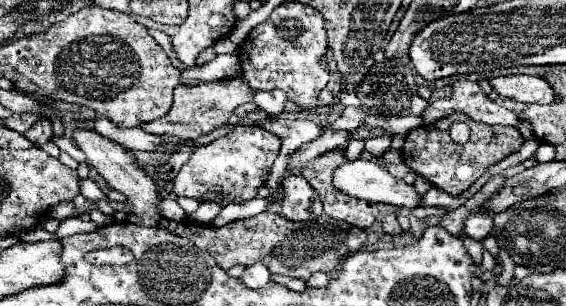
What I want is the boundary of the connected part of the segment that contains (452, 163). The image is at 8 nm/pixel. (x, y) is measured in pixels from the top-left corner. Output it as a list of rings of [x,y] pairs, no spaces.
[[[450,114],[446,118],[436,120],[434,124],[420,126],[406,134],[404,146],[402,146],[402,158],[412,168],[412,172],[424,176],[430,184],[442,188],[444,192],[452,196],[464,192],[476,178],[480,178],[486,166],[500,162],[512,152],[518,152],[524,142],[522,134],[512,126],[490,126],[490,124],[480,124],[466,118],[466,124],[470,126],[470,140],[466,144],[456,144],[452,142],[448,128],[454,120],[464,120],[464,118],[466,118],[464,114],[462,116]]]

